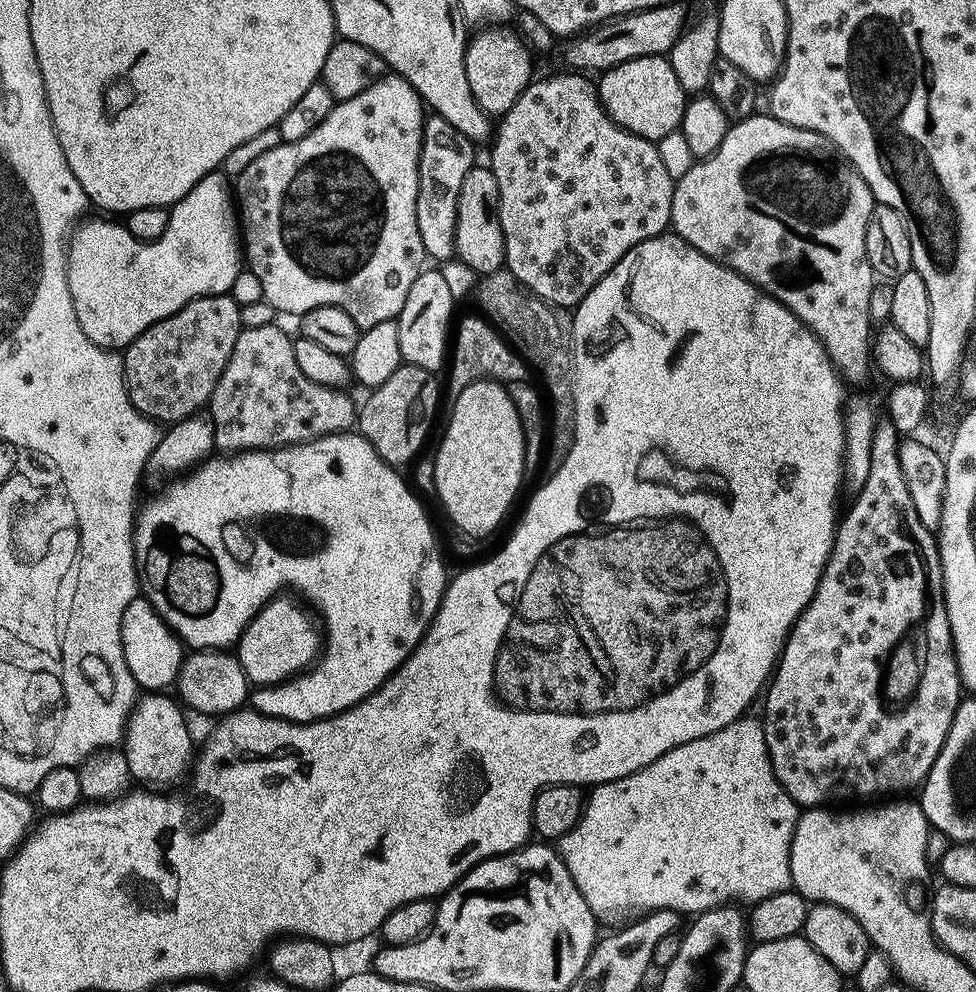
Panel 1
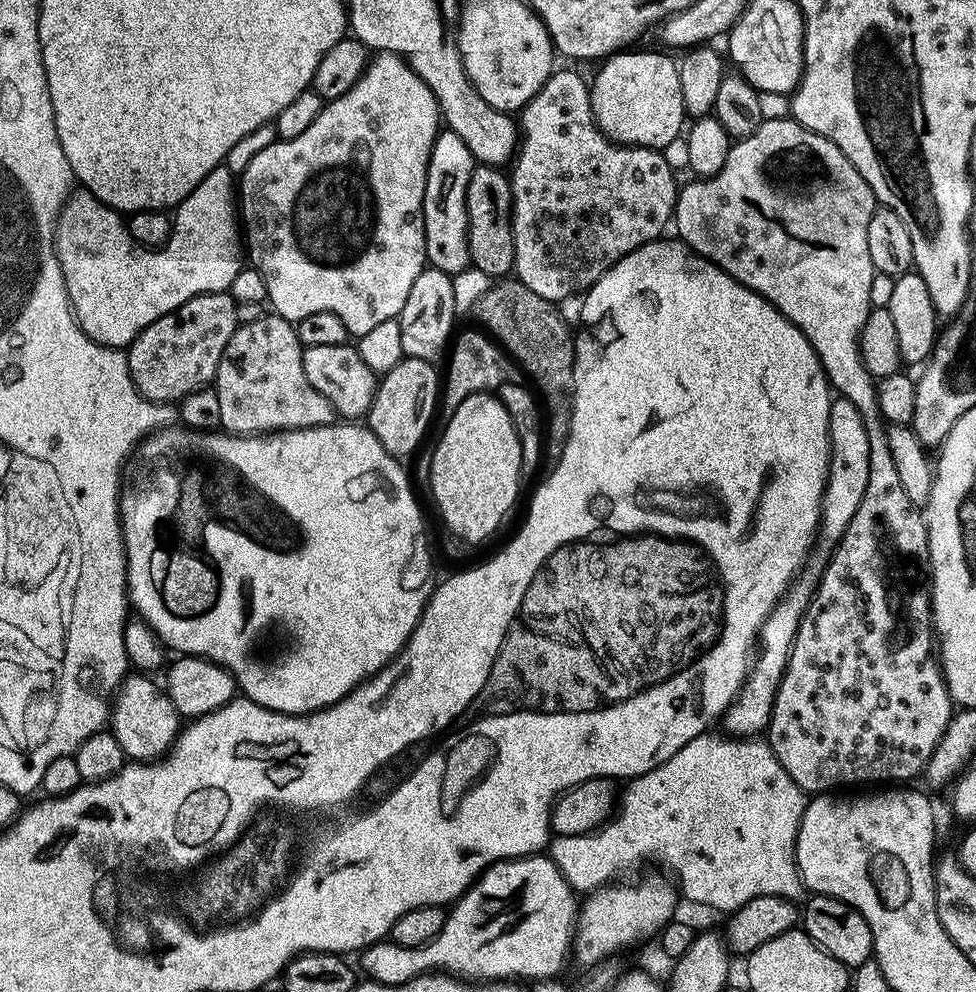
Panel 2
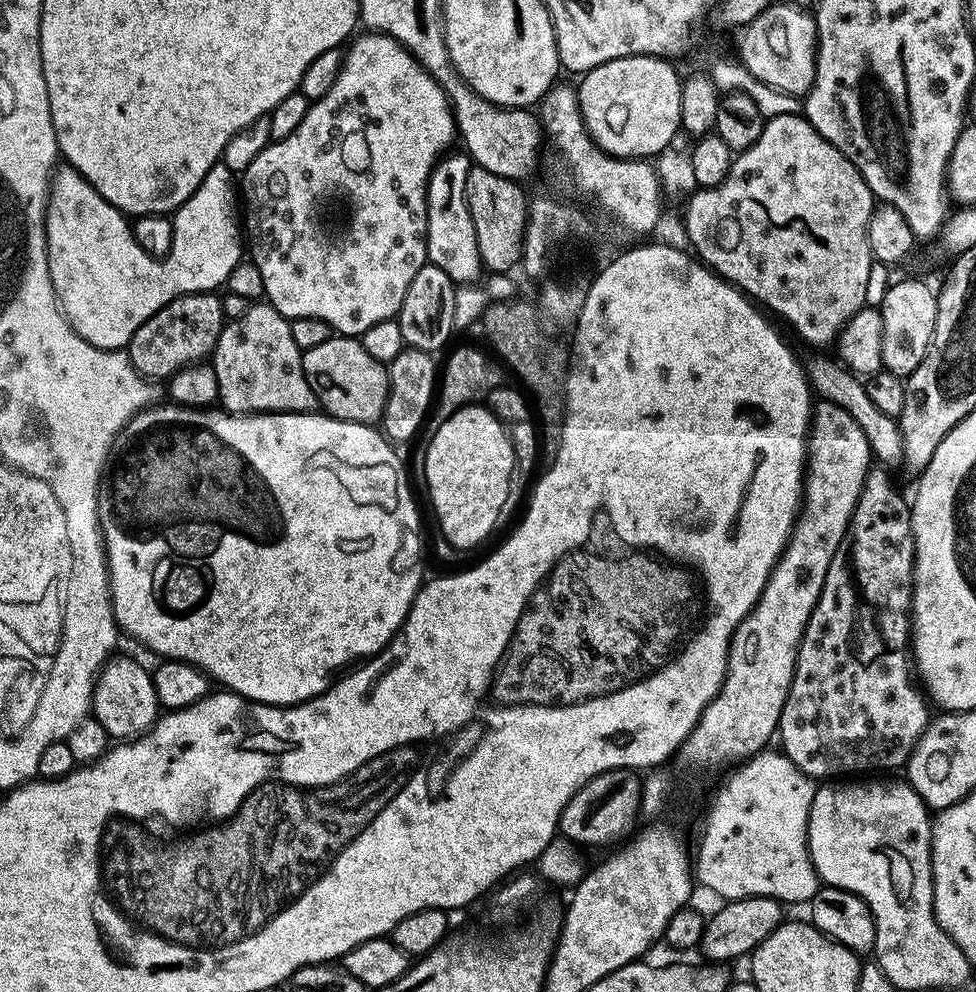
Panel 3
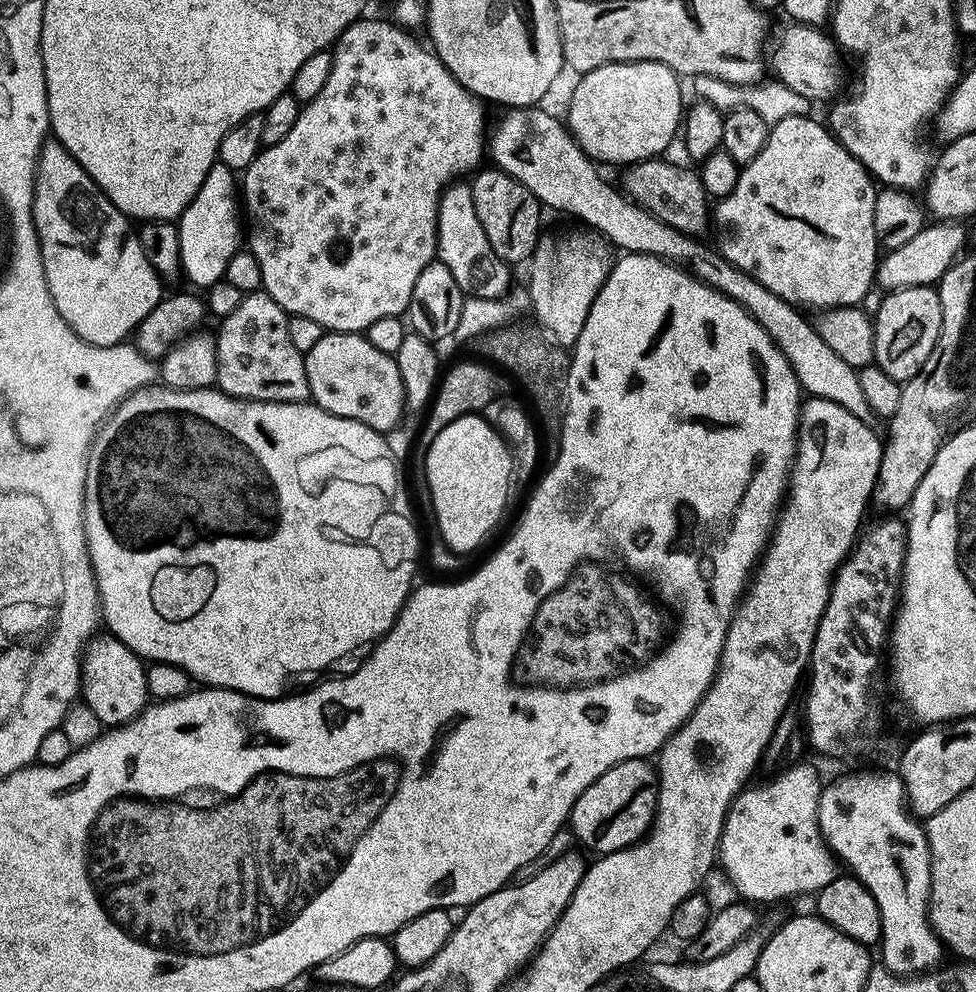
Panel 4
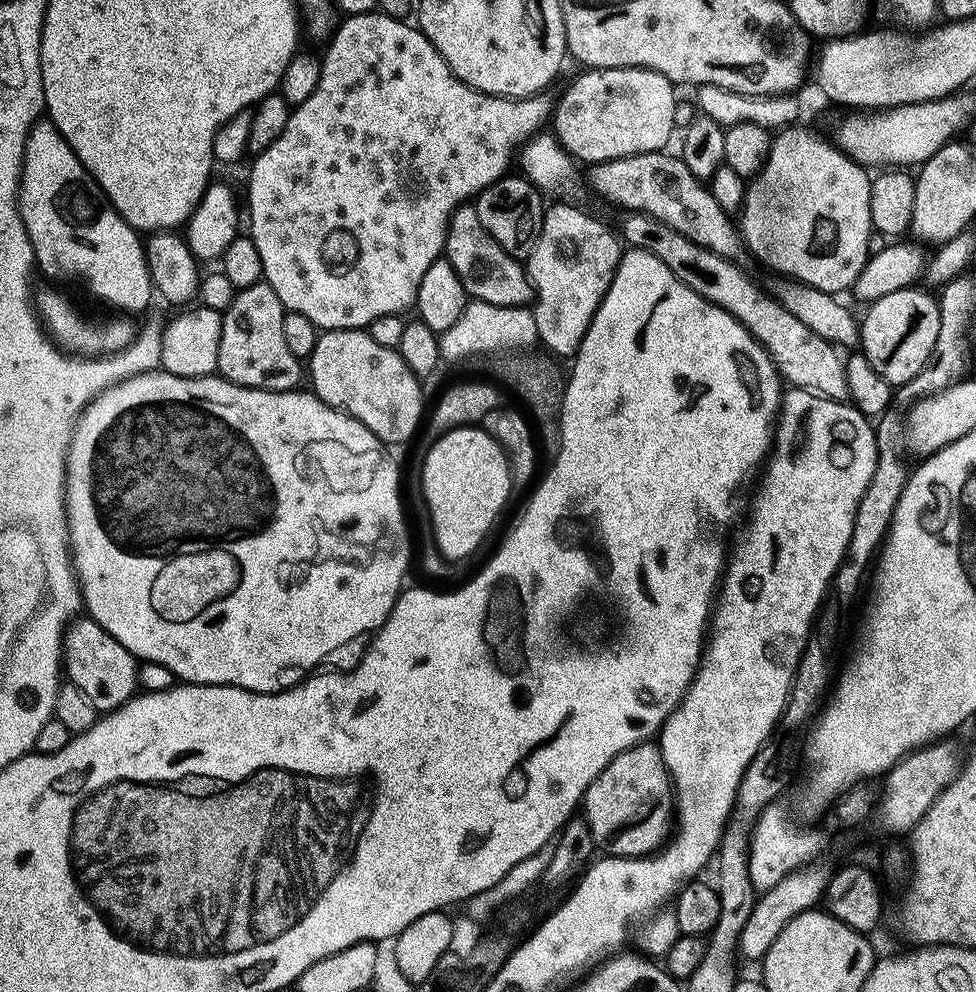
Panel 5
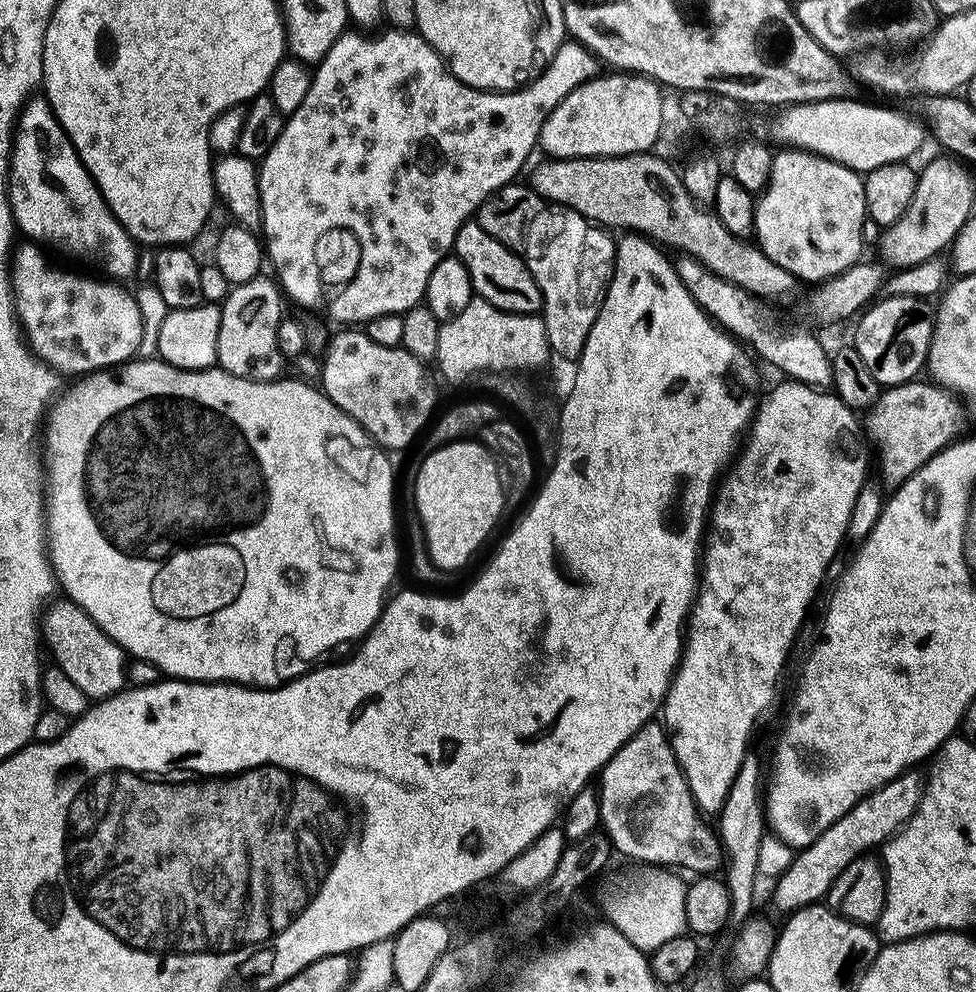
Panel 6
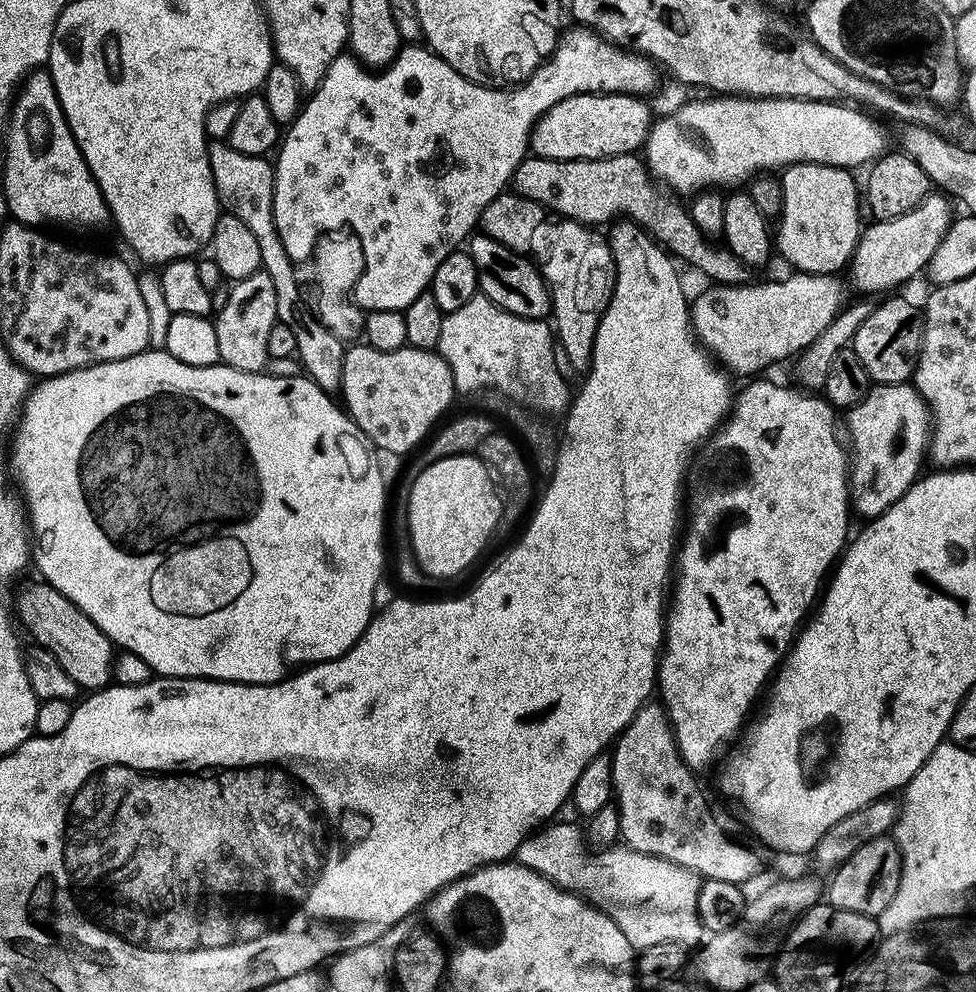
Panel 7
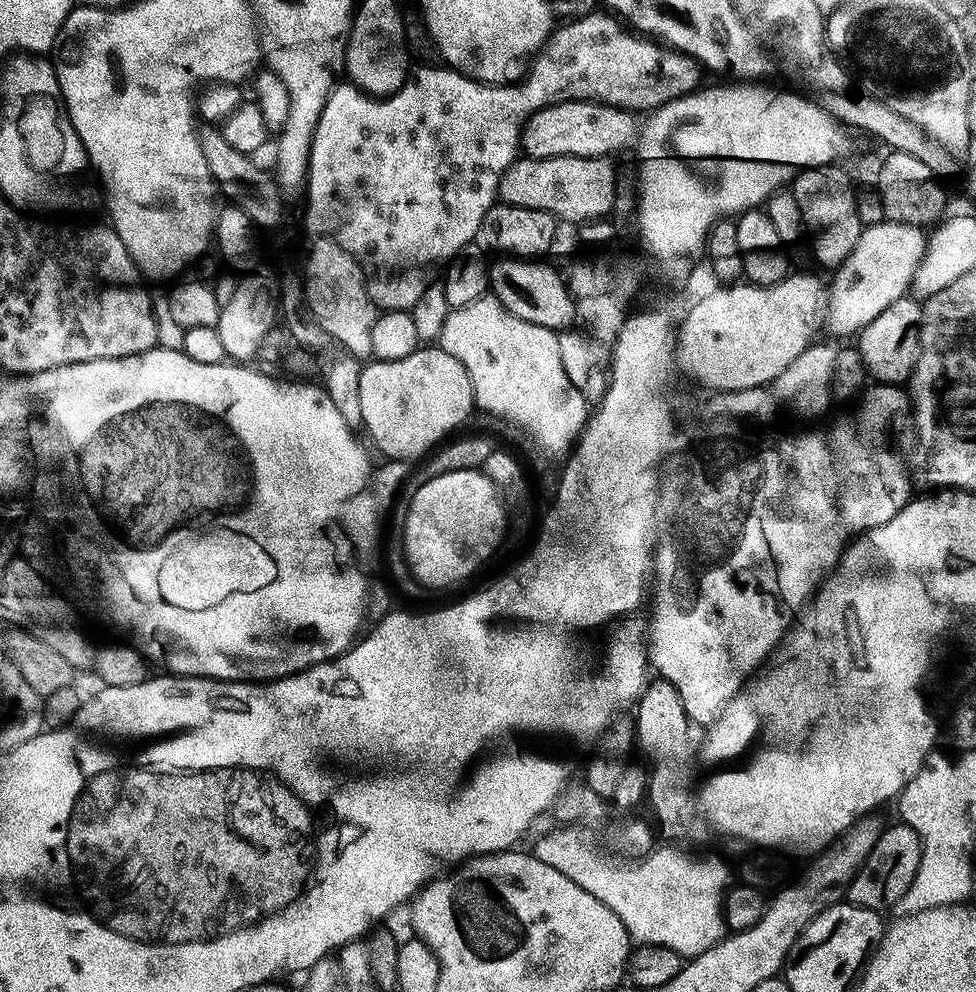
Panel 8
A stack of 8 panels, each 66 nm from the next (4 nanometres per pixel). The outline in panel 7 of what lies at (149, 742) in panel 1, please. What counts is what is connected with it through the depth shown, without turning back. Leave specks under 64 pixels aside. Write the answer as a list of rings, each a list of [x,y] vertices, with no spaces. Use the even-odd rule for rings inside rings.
[[[43,582],[28,584],[17,594],[14,612],[17,617],[20,615],[25,630],[36,639],[35,643],[58,658],[62,670],[74,678],[77,689],[109,687],[113,679],[114,645],[86,614],[82,614],[82,610],[78,610],[78,606],[74,606],[74,602],[70,602],[70,598]]]

